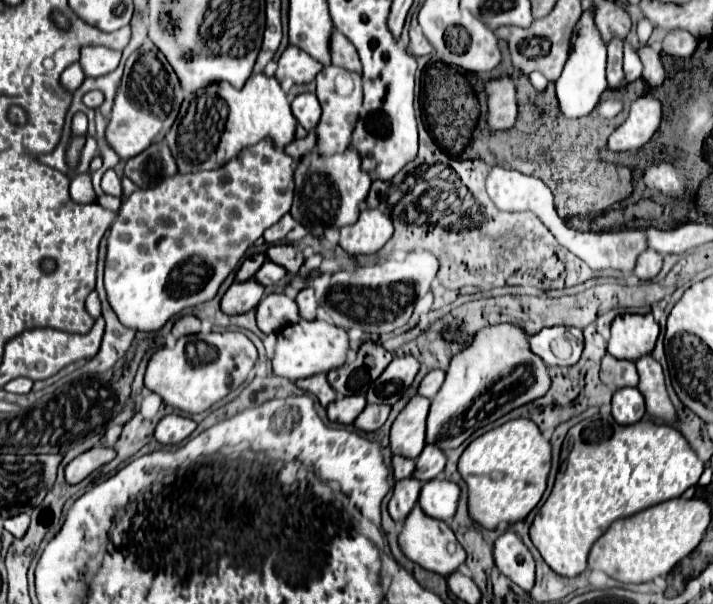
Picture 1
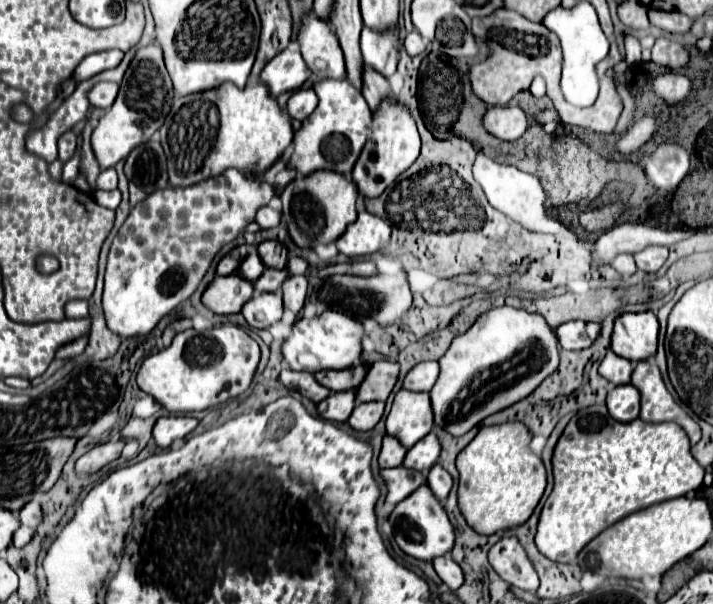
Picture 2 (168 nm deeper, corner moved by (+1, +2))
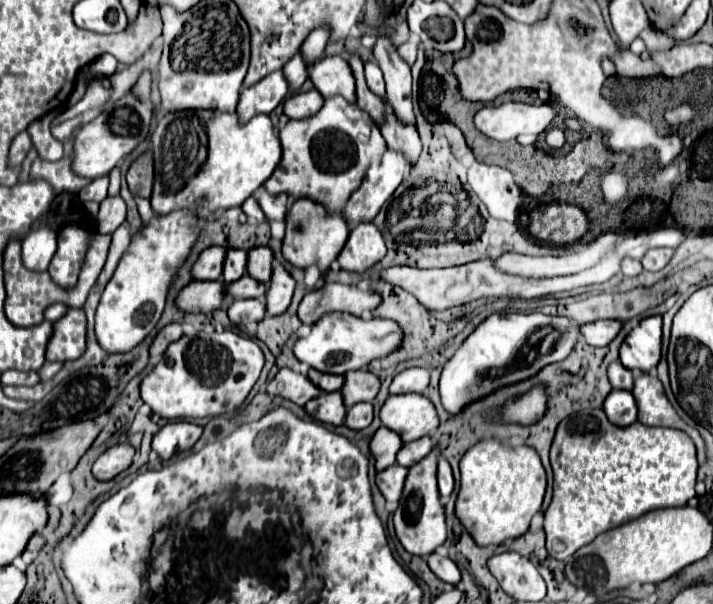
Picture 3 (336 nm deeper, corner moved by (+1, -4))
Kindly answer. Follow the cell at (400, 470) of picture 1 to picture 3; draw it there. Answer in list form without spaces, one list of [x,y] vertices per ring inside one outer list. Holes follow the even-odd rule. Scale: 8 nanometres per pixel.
[[[381,426],[373,434],[373,438],[369,442],[371,454],[375,456],[375,468],[381,472],[381,470],[393,466],[395,464],[395,456],[397,456],[401,446],[403,446],[403,442],[401,442],[399,434],[389,430],[389,428],[385,428],[385,426]]]

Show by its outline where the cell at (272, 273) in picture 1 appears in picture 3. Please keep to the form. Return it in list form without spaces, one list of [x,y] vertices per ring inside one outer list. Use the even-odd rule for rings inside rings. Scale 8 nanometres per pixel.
[[[227,248],[225,254],[225,266],[223,266],[223,280],[235,282],[245,274],[247,268],[247,252],[239,248]]]

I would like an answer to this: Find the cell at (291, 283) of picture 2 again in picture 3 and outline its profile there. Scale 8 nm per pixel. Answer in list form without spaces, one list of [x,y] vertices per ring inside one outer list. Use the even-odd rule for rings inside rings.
[[[277,262],[273,266],[273,276],[271,282],[267,286],[267,302],[265,302],[265,310],[267,316],[277,316],[283,314],[287,310],[287,306],[291,304],[291,296],[295,290],[295,280],[291,278],[291,274]]]

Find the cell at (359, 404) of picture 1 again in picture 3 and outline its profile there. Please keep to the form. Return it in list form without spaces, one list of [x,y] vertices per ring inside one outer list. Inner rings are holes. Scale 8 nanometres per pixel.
[[[321,392],[317,398],[305,404],[305,410],[315,420],[331,426],[341,426],[347,414],[341,392]]]

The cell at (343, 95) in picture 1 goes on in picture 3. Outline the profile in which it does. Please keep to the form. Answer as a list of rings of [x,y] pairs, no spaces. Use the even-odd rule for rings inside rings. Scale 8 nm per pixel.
[[[341,96],[327,98],[323,108],[315,116],[309,116],[303,120],[289,120],[279,130],[279,140],[281,140],[283,156],[281,156],[279,166],[271,174],[271,178],[265,180],[263,188],[273,196],[277,196],[281,192],[285,192],[287,196],[291,196],[295,200],[299,196],[305,196],[317,204],[325,204],[327,212],[343,210],[345,202],[349,200],[349,194],[353,194],[353,190],[357,190],[357,186],[363,182],[367,170],[373,164],[377,164],[381,160],[381,154],[387,150],[385,140],[383,140],[377,124],[371,120],[371,116],[367,112],[363,112],[357,104],[349,104]]]

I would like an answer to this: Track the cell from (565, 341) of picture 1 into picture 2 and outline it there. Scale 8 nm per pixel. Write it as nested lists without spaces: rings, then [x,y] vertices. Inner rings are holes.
[[[573,320],[573,322],[561,324],[559,328],[555,328],[555,332],[557,332],[561,350],[583,350],[595,342],[599,334],[599,324]]]

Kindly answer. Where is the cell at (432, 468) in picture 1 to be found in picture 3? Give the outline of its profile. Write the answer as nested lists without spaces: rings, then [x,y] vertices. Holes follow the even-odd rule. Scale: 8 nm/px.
[[[429,436],[425,438],[419,438],[417,442],[409,442],[409,444],[403,444],[401,450],[397,452],[397,464],[409,468],[413,466],[415,462],[419,462],[423,456],[429,454],[429,450],[433,448],[433,442]]]

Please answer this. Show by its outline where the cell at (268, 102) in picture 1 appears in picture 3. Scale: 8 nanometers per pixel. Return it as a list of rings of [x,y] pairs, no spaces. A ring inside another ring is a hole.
[[[181,110],[165,114],[157,120],[157,128],[151,134],[155,156],[155,184],[151,194],[151,206],[159,216],[173,210],[189,210],[197,218],[207,220],[217,210],[239,208],[263,182],[273,174],[281,160],[281,142],[273,132],[269,116],[253,116],[245,126],[239,126],[237,114],[213,112],[213,110]]]

